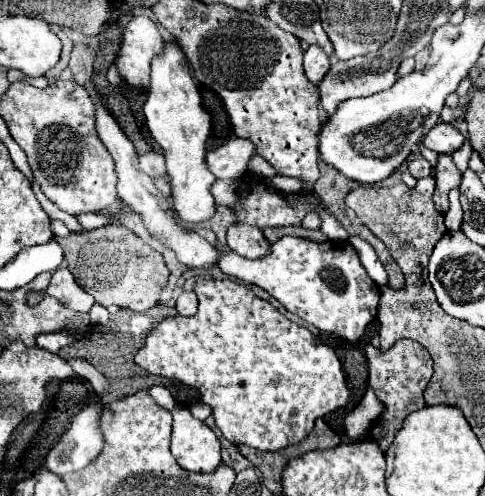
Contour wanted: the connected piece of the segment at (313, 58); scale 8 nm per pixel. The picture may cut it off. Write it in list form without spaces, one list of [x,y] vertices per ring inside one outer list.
[[[316,45],[308,47],[308,51],[304,53],[304,73],[306,73],[306,77],[314,85],[318,85],[320,79],[324,79],[324,75],[328,73],[328,69],[330,69],[330,59],[326,57],[326,53]]]

